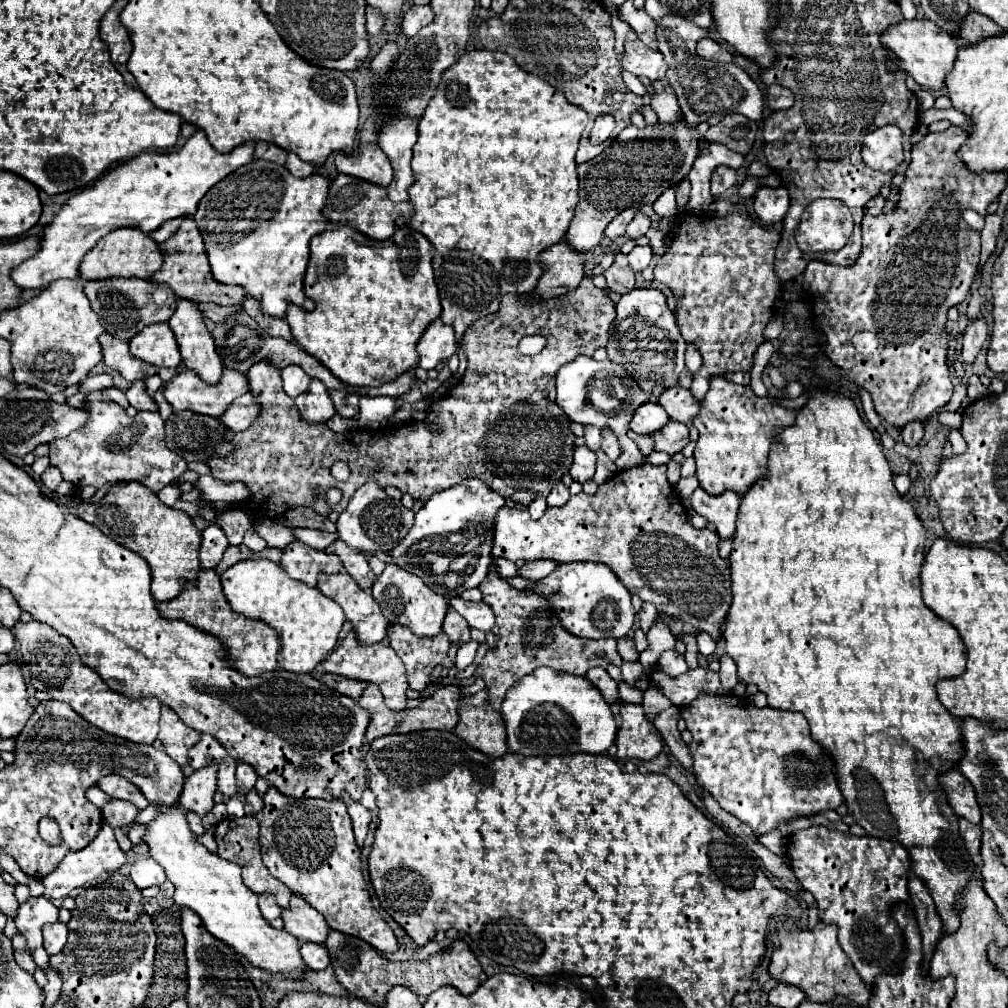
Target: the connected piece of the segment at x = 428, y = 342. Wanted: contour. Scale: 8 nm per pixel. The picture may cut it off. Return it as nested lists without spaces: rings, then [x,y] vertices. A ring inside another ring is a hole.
[[[438,318],[430,324],[430,328],[426,328],[424,336],[418,342],[420,366],[424,370],[432,370],[440,360],[448,360],[452,354],[456,354],[456,350],[458,344],[456,344],[454,328],[440,322]]]

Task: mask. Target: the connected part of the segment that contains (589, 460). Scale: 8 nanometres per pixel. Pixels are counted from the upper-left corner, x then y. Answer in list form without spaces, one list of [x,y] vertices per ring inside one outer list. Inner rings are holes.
[[[578,446],[574,450],[574,464],[570,468],[570,476],[576,482],[584,484],[594,478],[594,472],[596,472],[596,454],[588,446]]]

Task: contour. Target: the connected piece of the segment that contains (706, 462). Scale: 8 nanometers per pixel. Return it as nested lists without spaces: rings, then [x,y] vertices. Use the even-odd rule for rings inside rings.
[[[712,378],[710,390],[702,400],[702,414],[692,422],[700,432],[694,450],[700,488],[712,496],[720,496],[726,490],[744,496],[768,474],[768,452],[778,440],[774,430],[792,426],[794,420],[792,410],[772,404],[768,396],[758,398],[750,386],[740,386],[726,378]]]

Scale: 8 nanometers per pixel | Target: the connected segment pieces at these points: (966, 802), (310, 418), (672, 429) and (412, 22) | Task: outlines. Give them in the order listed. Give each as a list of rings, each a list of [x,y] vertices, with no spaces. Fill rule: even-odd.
[[[950,770],[940,776],[940,782],[942,782],[942,788],[944,788],[954,812],[958,816],[970,820],[972,824],[980,824],[980,818],[982,818],[980,806],[976,802],[976,794],[974,794],[970,780],[966,780],[960,774],[960,770]]]
[[[312,380],[310,390],[306,390],[306,394],[300,394],[298,398],[294,398],[294,404],[296,404],[302,420],[306,420],[310,424],[324,424],[336,414],[328,388],[318,380]]]
[[[668,422],[662,430],[652,436],[656,450],[666,454],[676,454],[688,444],[688,426],[680,422]]]
[[[412,6],[402,18],[400,32],[402,32],[402,36],[410,38],[410,36],[418,34],[418,30],[424,28],[426,24],[430,24],[432,20],[434,20],[434,14],[430,12],[428,6]]]

